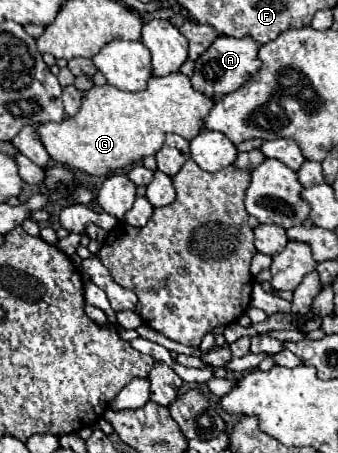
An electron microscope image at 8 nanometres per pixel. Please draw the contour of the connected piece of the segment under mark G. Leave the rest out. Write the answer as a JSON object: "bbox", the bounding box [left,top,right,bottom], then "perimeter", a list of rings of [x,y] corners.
{"bbox":[39,72,217,176],"perimeter":[[[181,72],[151,78],[143,92],[123,92],[111,84],[93,86],[85,92],[81,110],[73,118],[65,118],[59,124],[41,124],[39,136],[55,162],[93,176],[107,176],[143,160],[145,156],[157,154],[169,132],[187,140],[205,132],[203,118],[207,118],[215,102],[217,98],[199,94],[199,90],[191,86],[191,78]]]}

